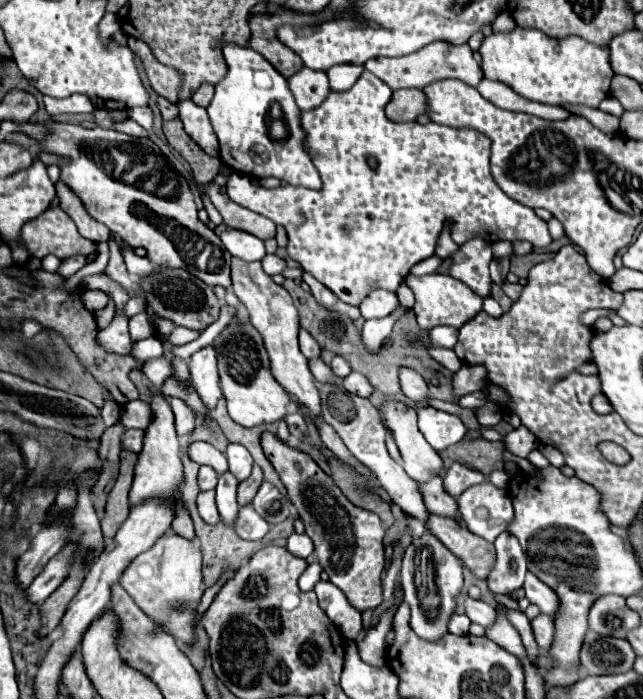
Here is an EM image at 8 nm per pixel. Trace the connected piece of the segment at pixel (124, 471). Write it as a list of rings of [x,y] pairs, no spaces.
[[[122,450],[120,452],[120,476],[108,496],[108,508],[106,508],[106,516],[102,518],[102,532],[104,538],[112,538],[116,534],[116,530],[122,526],[122,522],[128,518],[128,492],[132,486],[132,478],[134,478],[134,466],[136,466],[136,454]]]

